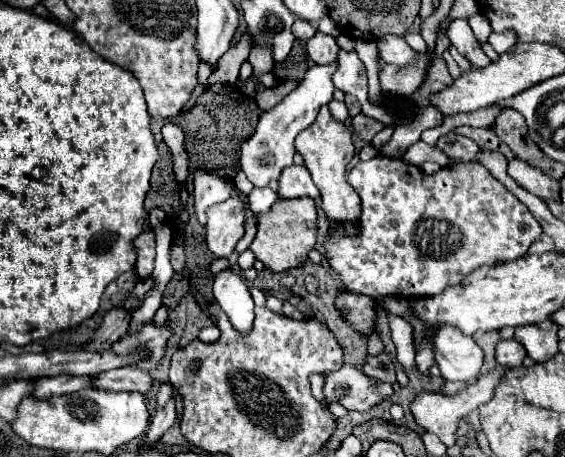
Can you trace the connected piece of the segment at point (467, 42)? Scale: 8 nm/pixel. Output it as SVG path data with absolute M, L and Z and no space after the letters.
M456 19L448 25L446 31L450 43L458 49L460 55L464 55L468 61L474 63L474 67L486 67L490 63L490 59L484 55L480 43L474 39L474 33L468 25L466 19Z

